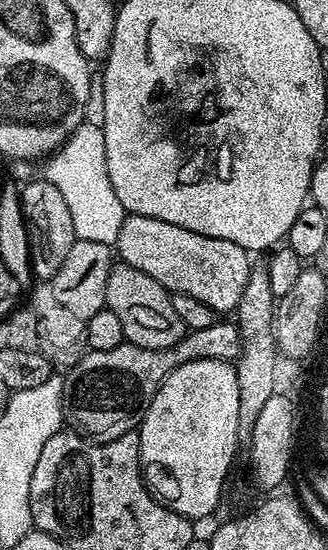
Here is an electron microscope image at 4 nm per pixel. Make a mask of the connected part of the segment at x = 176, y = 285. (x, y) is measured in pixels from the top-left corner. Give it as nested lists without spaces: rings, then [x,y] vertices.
[[[132,214],[126,215],[119,230],[115,252],[124,263],[135,266],[135,270],[143,270],[143,274],[155,278],[155,282],[162,284],[170,293],[191,294],[191,298],[207,302],[207,306],[214,308],[218,314],[229,314],[236,309],[251,267],[250,253],[235,246],[235,242],[207,238],[159,218]]]

